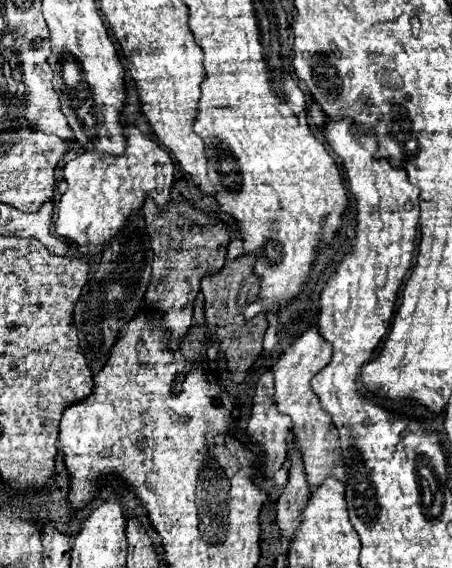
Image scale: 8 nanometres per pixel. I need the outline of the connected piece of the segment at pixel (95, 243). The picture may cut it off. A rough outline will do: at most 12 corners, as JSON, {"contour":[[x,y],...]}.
{"contour":[[124,123],[122,155],[64,165],[54,233],[84,257],[164,205],[170,153]]}

